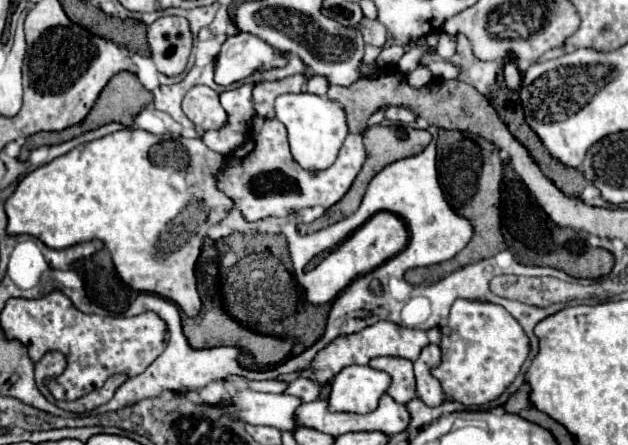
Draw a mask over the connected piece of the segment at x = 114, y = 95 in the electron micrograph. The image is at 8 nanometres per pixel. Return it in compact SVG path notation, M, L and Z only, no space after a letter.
M124 72L124 74L116 74L116 78L112 78L112 82L108 82L108 86L104 86L104 90L100 92L100 98L96 100L96 106L92 106L88 118L84 118L82 124L76 124L76 126L70 126L68 130L62 130L62 132L40 132L40 134L32 134L26 144L28 148L38 148L38 146L52 146L52 144L60 144L60 142L66 142L70 138L76 138L88 130L94 130L94 128L100 128L108 122L120 122L124 126L132 126L136 114L140 110L144 110L148 104L152 102L152 94L140 84L140 80L132 74L132 72Z

